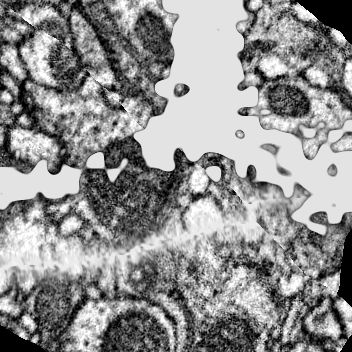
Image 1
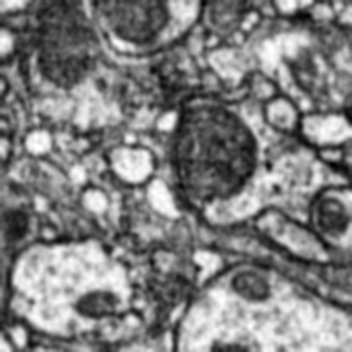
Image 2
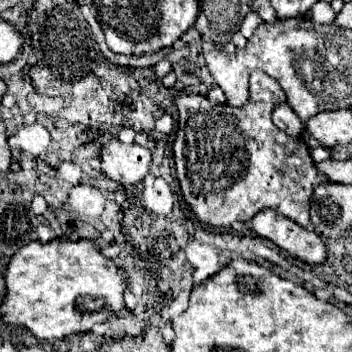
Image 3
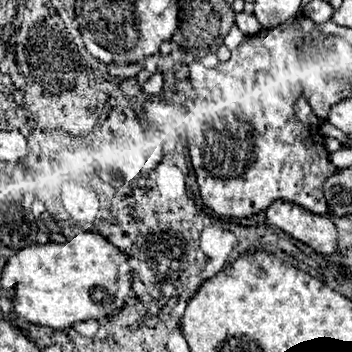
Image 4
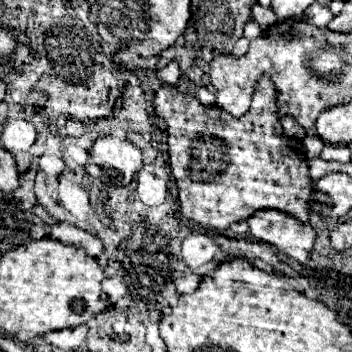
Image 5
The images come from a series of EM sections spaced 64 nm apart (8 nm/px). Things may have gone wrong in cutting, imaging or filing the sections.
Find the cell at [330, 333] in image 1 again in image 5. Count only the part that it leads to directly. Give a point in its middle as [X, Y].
[1, 166]

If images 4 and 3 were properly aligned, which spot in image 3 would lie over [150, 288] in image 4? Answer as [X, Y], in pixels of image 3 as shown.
[133, 297]

